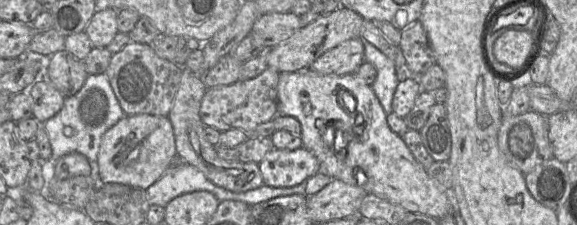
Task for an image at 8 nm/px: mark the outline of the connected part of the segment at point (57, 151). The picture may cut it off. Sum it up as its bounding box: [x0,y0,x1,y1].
[43,73,125,189]

